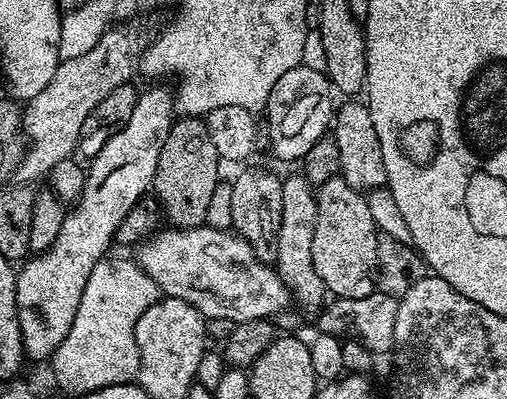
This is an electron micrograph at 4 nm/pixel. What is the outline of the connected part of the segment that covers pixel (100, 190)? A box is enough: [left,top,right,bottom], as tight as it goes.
[16,88,173,361]

